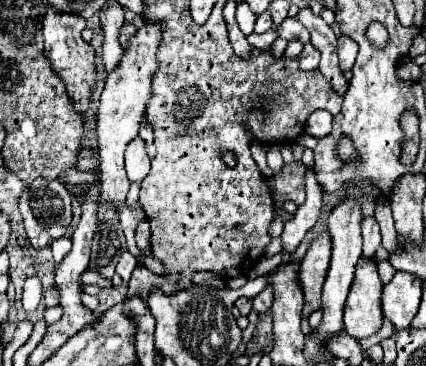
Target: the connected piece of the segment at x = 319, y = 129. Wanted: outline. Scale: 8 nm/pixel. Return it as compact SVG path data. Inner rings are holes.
M318 109L308 117L308 121L306 121L306 133L308 135L322 139L322 137L330 135L330 131L332 131L332 115L328 115L328 111Z

